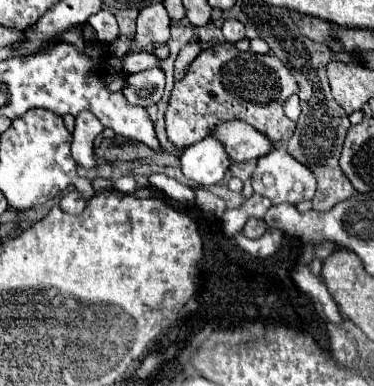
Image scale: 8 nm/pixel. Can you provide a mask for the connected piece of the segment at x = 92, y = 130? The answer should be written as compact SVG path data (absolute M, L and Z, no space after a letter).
M79 113L75 117L75 131L73 131L73 145L71 153L77 165L81 167L95 167L95 157L93 157L93 139L103 131L101 121L93 113Z

